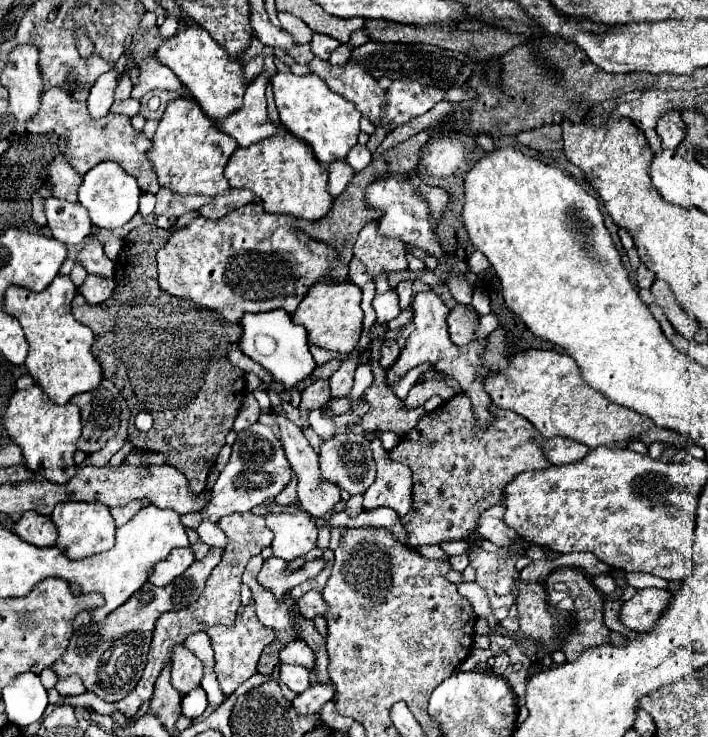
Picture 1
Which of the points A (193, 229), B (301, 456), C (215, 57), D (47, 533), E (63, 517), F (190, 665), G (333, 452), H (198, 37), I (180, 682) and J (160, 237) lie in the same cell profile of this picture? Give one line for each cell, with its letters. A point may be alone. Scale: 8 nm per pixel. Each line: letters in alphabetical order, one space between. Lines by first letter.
A
B
C H
D
E
F I
G
J

